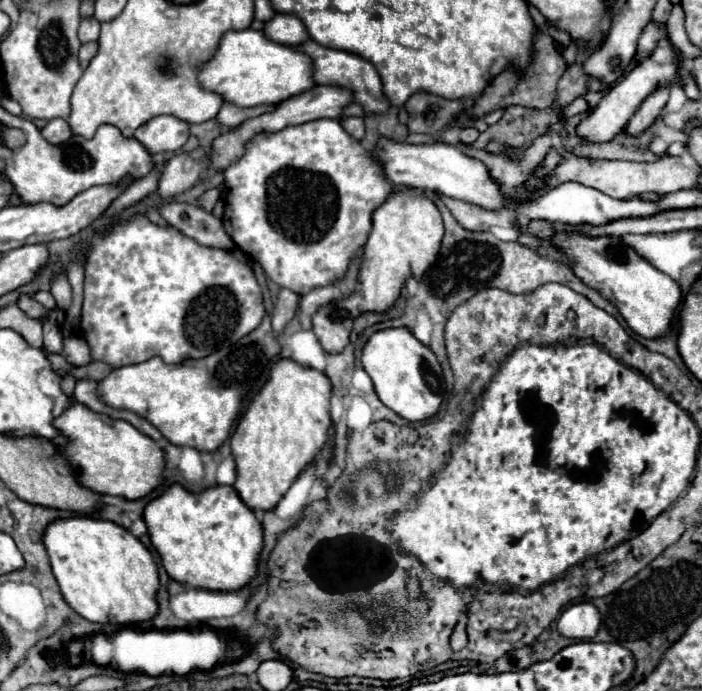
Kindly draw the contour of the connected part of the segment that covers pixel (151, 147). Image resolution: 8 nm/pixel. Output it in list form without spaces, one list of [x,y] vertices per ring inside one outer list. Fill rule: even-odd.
[[[157,116],[135,130],[135,138],[151,152],[175,152],[189,136],[189,124],[175,116]]]

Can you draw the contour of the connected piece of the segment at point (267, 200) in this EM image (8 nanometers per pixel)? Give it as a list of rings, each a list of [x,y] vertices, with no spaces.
[[[313,120],[313,122],[301,124],[301,126],[289,126],[289,128],[281,130],[281,132],[275,132],[275,134],[259,134],[259,136],[255,136],[249,142],[247,152],[243,154],[243,158],[239,162],[235,162],[231,168],[225,170],[225,184],[227,184],[227,200],[225,200],[223,224],[225,224],[227,234],[231,236],[231,240],[235,242],[235,246],[239,250],[243,250],[251,260],[257,260],[263,266],[263,270],[265,270],[269,280],[273,280],[277,286],[293,290],[299,296],[303,296],[303,294],[307,294],[307,292],[311,292],[315,288],[335,284],[341,278],[345,278],[345,274],[349,270],[349,264],[351,264],[351,258],[357,256],[359,252],[363,252],[363,246],[365,246],[365,242],[369,238],[369,232],[371,232],[371,226],[373,226],[373,212],[393,192],[397,192],[397,188],[387,180],[381,160],[369,148],[365,148],[359,140],[349,136],[343,130],[339,120]]]

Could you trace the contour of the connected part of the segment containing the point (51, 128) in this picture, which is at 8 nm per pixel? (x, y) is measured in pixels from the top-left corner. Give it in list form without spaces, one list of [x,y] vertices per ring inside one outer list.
[[[51,120],[51,122],[47,122],[47,126],[43,128],[41,134],[53,146],[61,146],[71,138],[71,130],[69,130],[67,120]]]

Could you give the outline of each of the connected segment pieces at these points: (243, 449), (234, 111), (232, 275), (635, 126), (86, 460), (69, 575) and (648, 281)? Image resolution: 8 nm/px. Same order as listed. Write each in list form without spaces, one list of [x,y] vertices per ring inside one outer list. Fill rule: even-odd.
[[[279,360],[271,366],[267,384],[251,400],[249,410],[241,416],[231,435],[231,451],[237,464],[237,480],[233,488],[251,510],[273,510],[303,470],[321,460],[327,464],[335,462],[335,440],[329,434],[329,430],[333,428],[331,390],[333,388],[329,378],[319,370],[303,368],[293,360]]]
[[[225,102],[223,106],[221,106],[221,110],[219,110],[219,114],[217,114],[217,122],[221,124],[221,126],[229,126],[229,128],[233,128],[233,126],[237,126],[237,124],[241,124],[243,120],[247,120],[247,118],[253,118],[253,116],[259,116],[259,114],[263,114],[263,112],[267,112],[267,110],[271,110],[273,106],[257,106],[257,108],[239,108],[239,106],[235,106],[235,104],[229,104],[229,102]]]
[[[137,214],[127,224],[113,226],[113,230],[107,234],[107,238],[103,234],[95,234],[95,238],[91,242],[91,254],[89,254],[87,266],[85,266],[85,298],[83,298],[81,318],[79,318],[79,334],[89,342],[89,346],[91,346],[91,358],[93,360],[103,360],[103,362],[109,362],[113,368],[121,368],[121,366],[127,366],[127,364],[145,362],[145,360],[149,360],[153,356],[163,358],[167,364],[177,364],[177,362],[183,362],[187,358],[205,358],[211,352],[215,352],[215,346],[237,342],[243,336],[247,336],[249,332],[253,332],[261,324],[263,316],[265,316],[263,294],[261,294],[261,286],[259,286],[259,282],[257,282],[251,266],[245,264],[245,262],[239,262],[227,250],[207,248],[207,246],[199,244],[197,240],[193,240],[189,236],[183,236],[175,228],[155,226],[143,214]]]
[[[659,88],[659,90],[655,90],[655,92],[639,106],[639,110],[635,112],[635,116],[629,120],[625,132],[627,132],[629,136],[639,136],[639,134],[643,134],[643,132],[659,118],[661,110],[663,110],[665,104],[667,104],[667,98],[669,98],[669,88]]]
[[[73,400],[71,406],[59,418],[55,418],[55,426],[69,438],[67,446],[59,450],[71,460],[75,470],[81,472],[79,480],[83,486],[99,494],[139,500],[163,484],[163,448],[125,420],[111,420],[109,416],[91,412],[87,406]]]
[[[77,516],[51,522],[43,542],[65,602],[89,622],[135,624],[157,616],[157,564],[131,532],[107,520]]]
[[[561,232],[553,238],[553,244],[569,256],[575,272],[579,272],[579,278],[587,286],[603,292],[603,296],[607,296],[607,300],[611,300],[619,308],[621,316],[633,332],[643,338],[667,336],[673,326],[675,312],[679,310],[683,300],[679,284],[671,276],[659,272],[657,268],[651,268],[647,260],[611,238],[585,238],[575,232]]]

